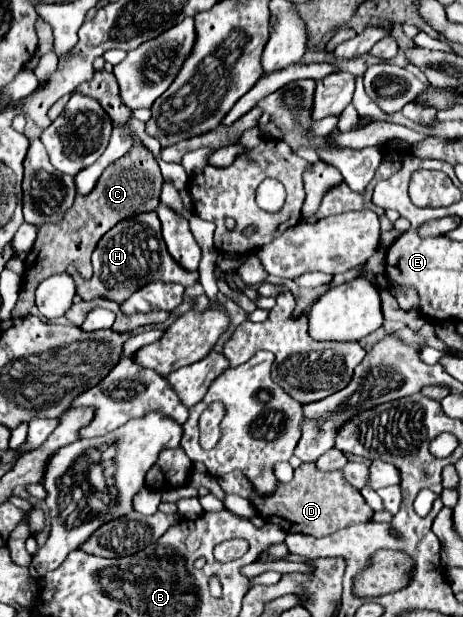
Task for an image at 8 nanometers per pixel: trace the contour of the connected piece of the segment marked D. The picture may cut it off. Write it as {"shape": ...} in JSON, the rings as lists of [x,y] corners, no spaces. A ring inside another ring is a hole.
{"shape":[[[302,463],[296,469],[290,485],[280,485],[278,493],[272,493],[270,497],[258,497],[254,493],[252,483],[240,471],[220,477],[218,483],[226,493],[234,493],[234,495],[248,499],[264,521],[278,525],[284,533],[302,533],[302,535],[312,535],[312,537],[324,537],[338,529],[344,529],[348,525],[366,523],[374,515],[374,511],[368,507],[368,503],[364,501],[360,491],[354,489],[344,479],[342,471],[320,471],[320,469],[316,469],[316,463]]]}

